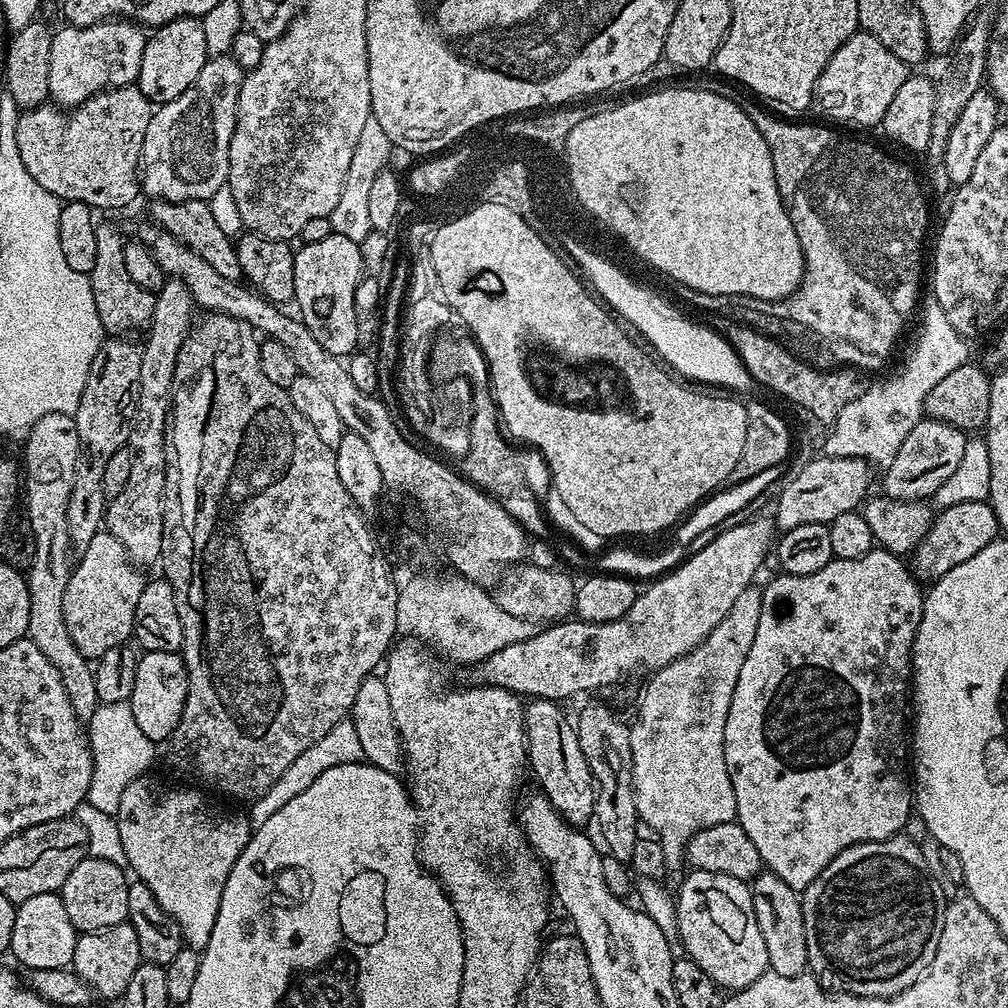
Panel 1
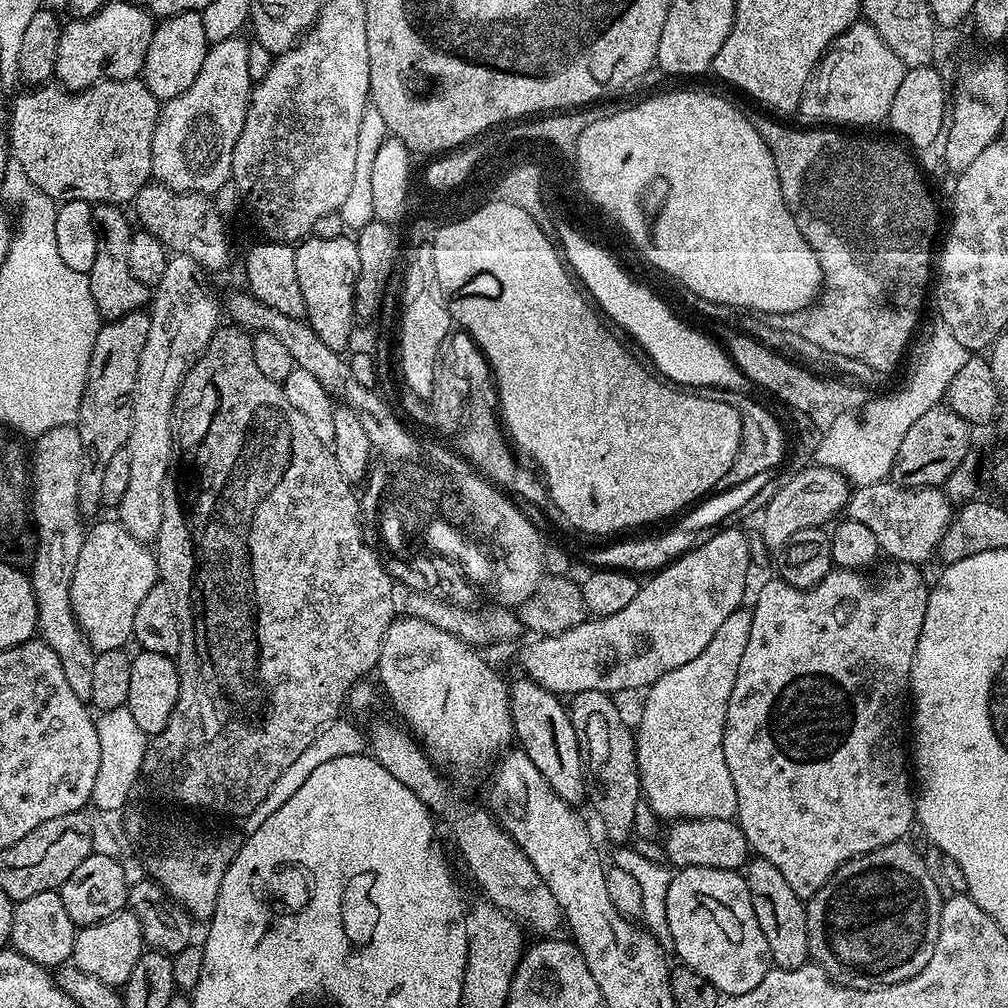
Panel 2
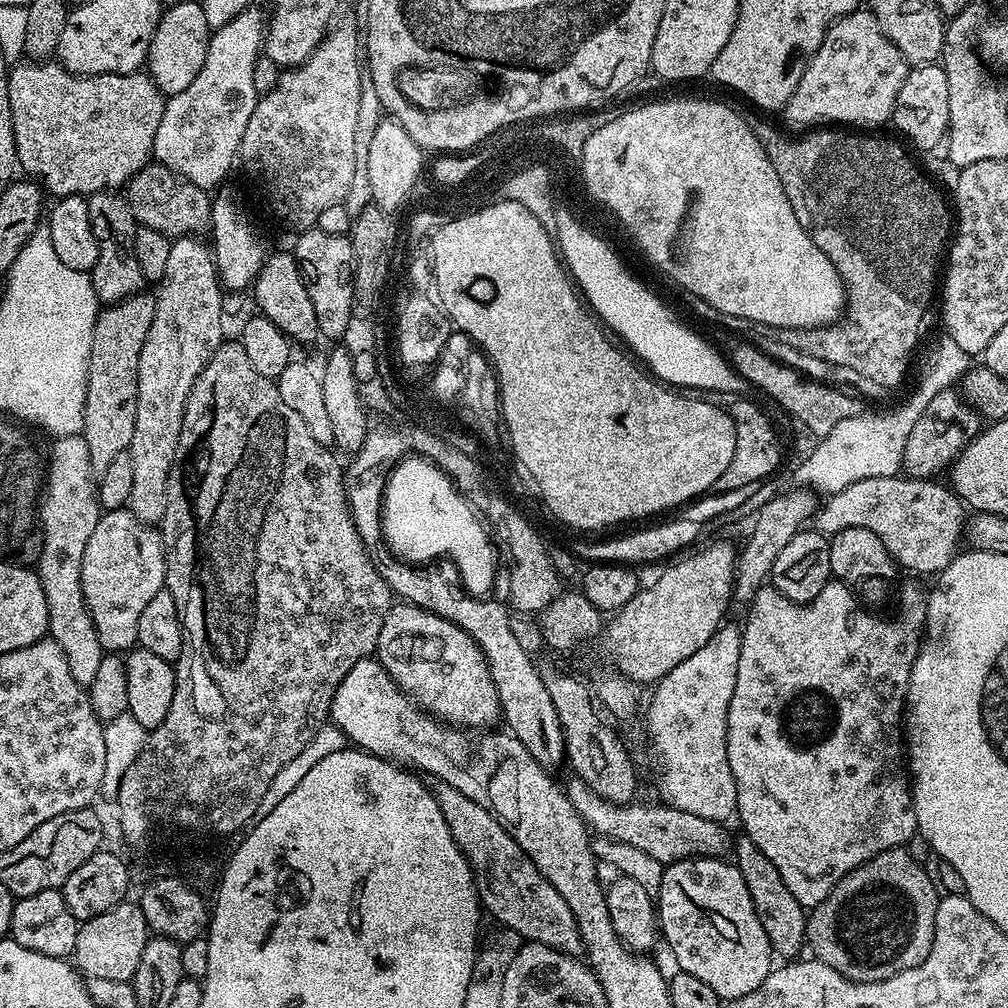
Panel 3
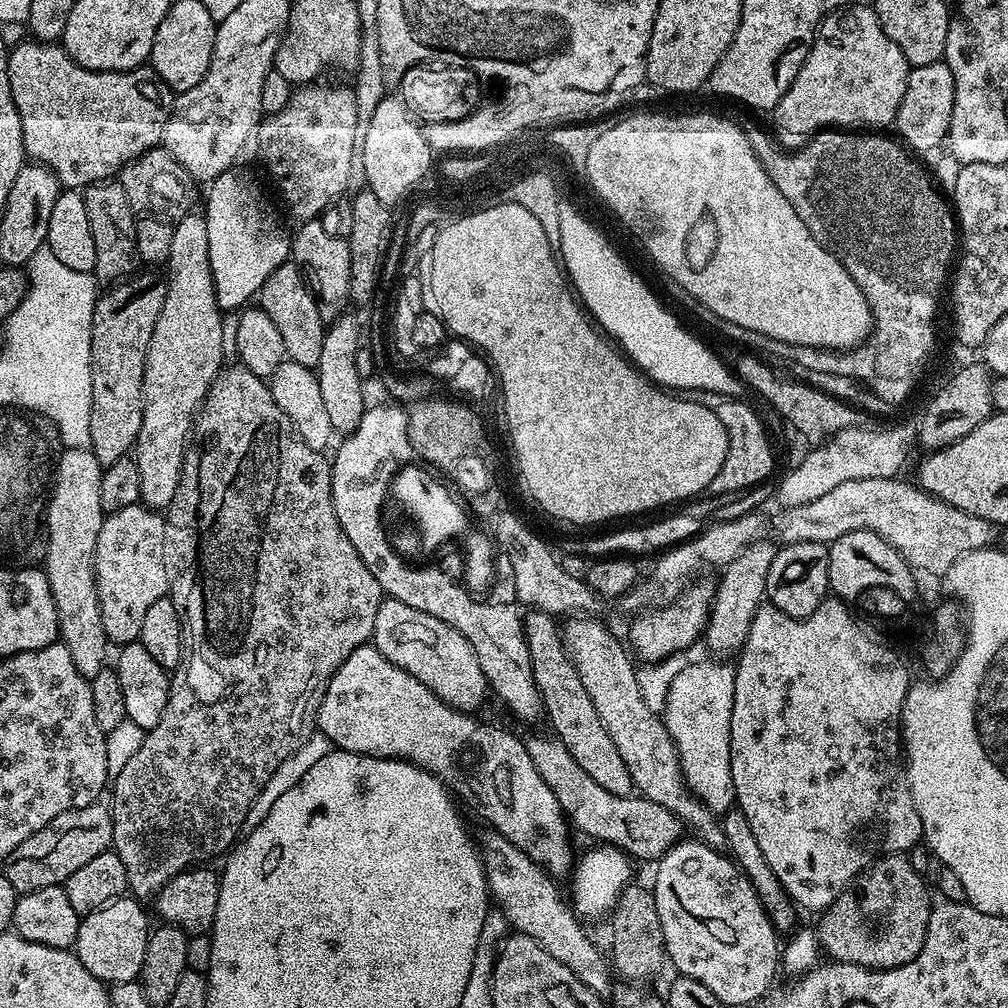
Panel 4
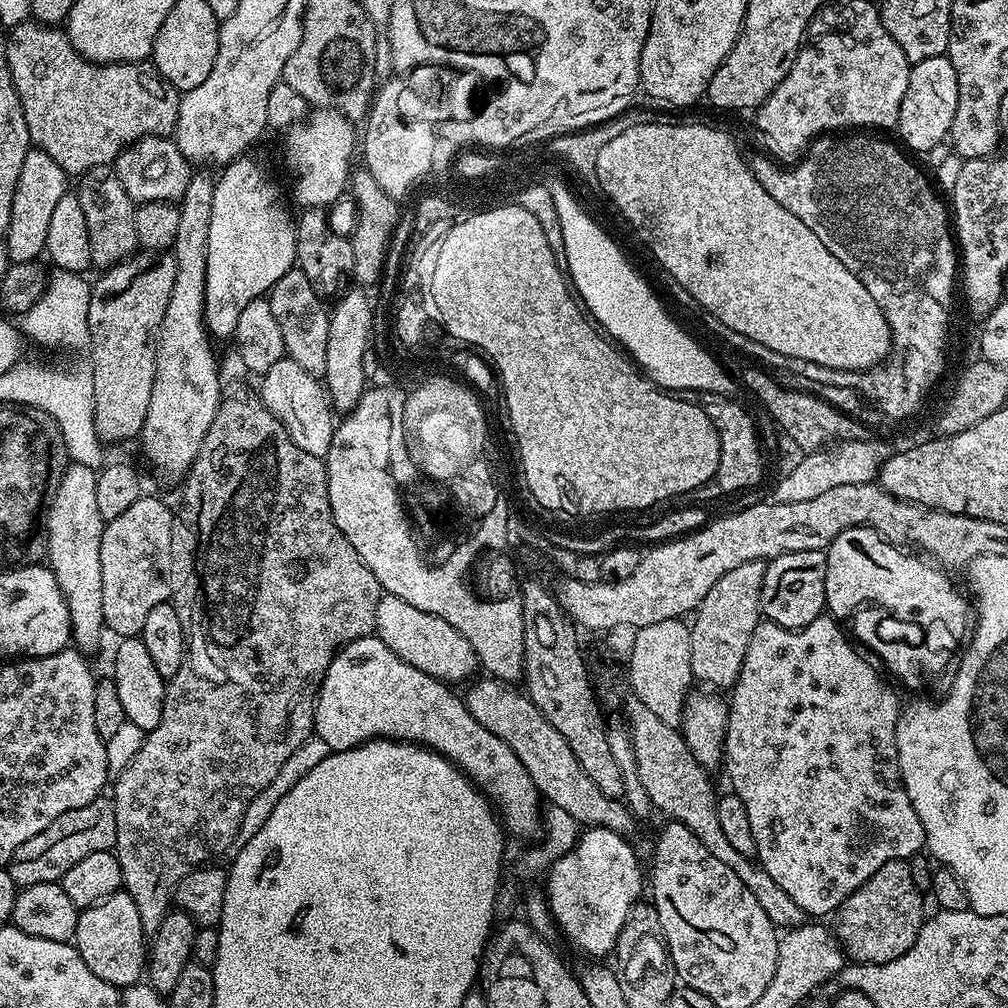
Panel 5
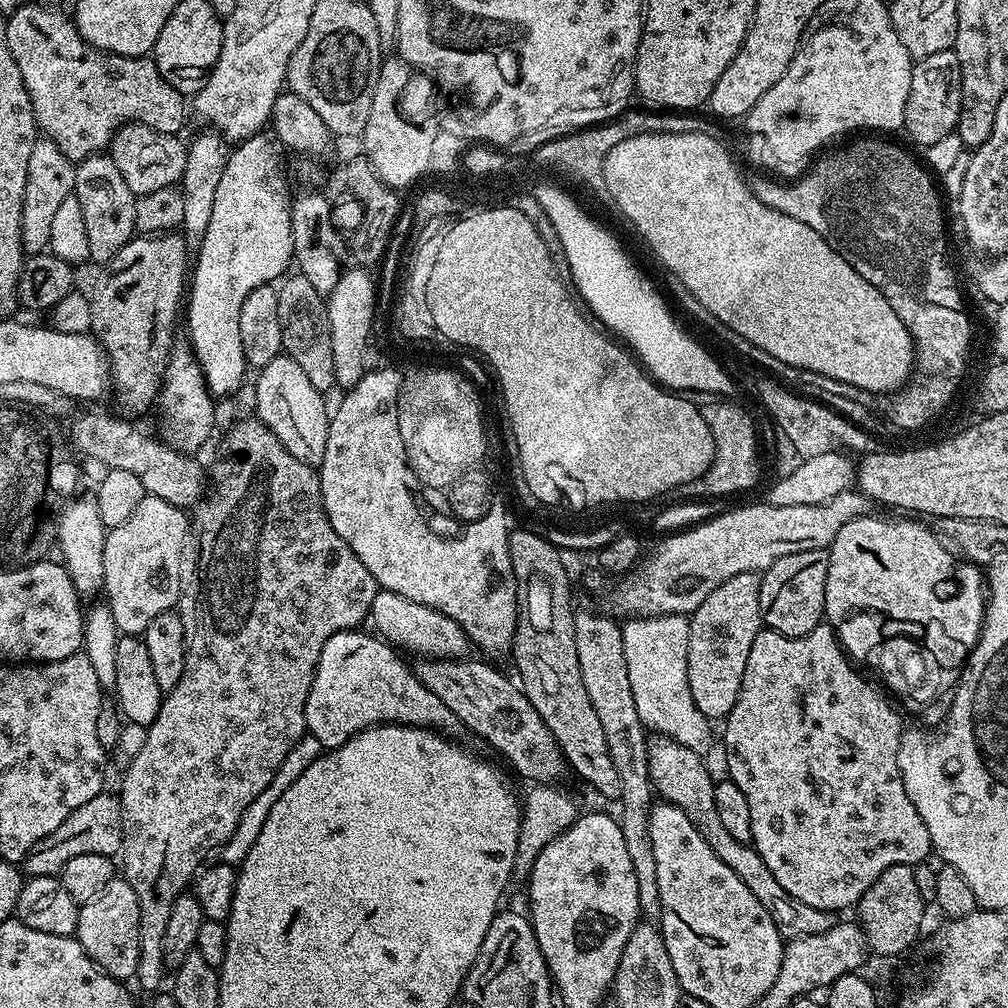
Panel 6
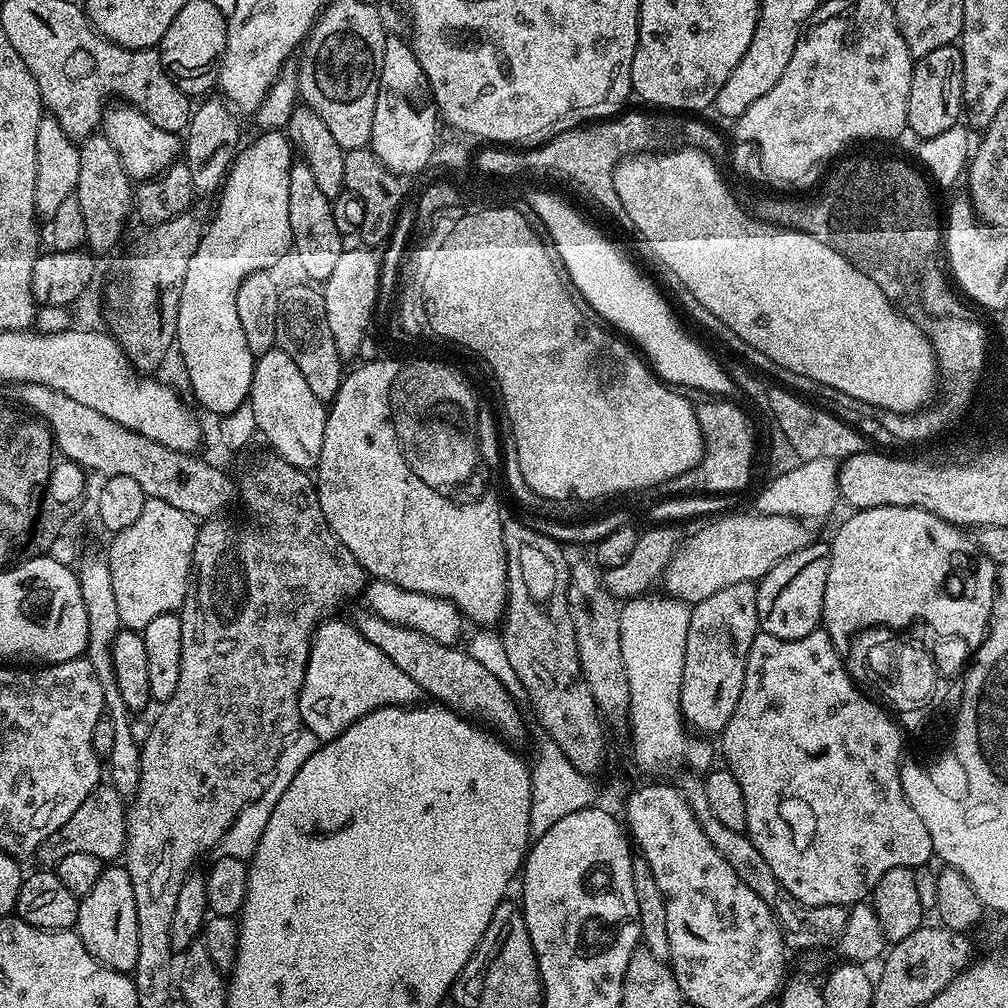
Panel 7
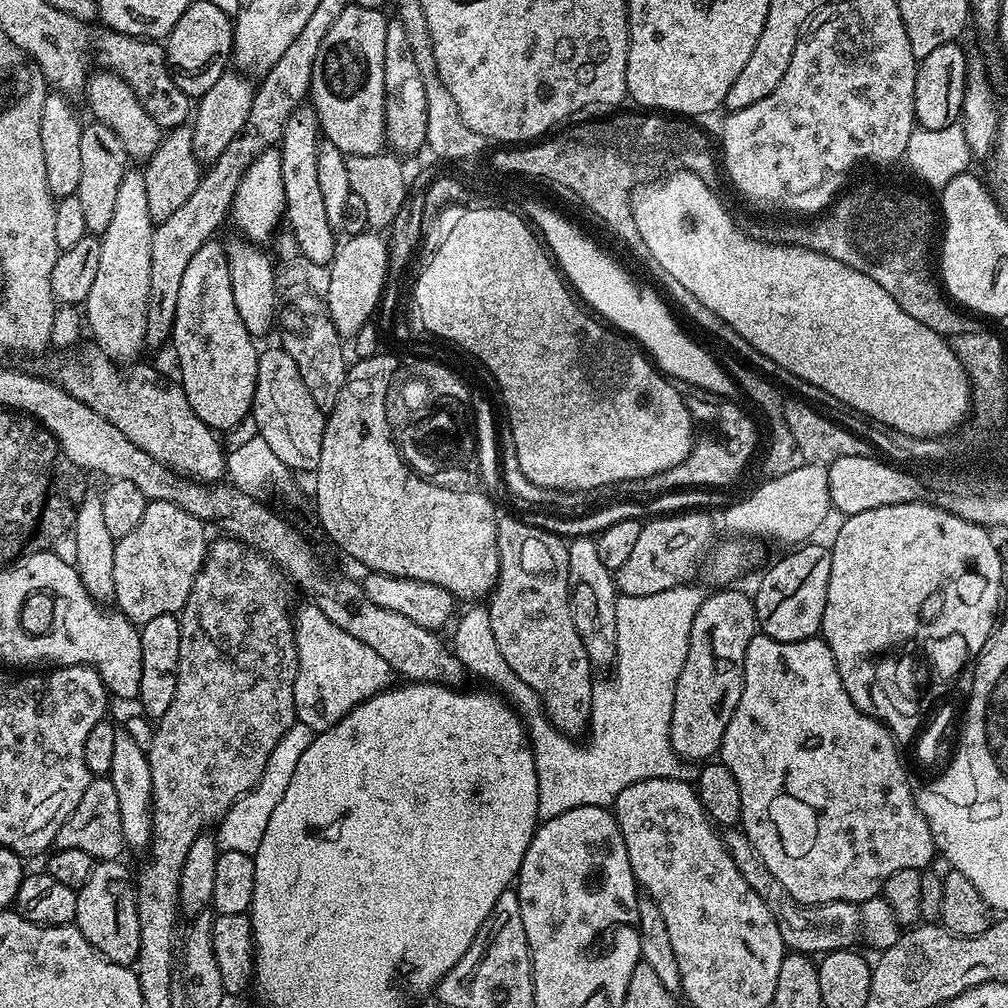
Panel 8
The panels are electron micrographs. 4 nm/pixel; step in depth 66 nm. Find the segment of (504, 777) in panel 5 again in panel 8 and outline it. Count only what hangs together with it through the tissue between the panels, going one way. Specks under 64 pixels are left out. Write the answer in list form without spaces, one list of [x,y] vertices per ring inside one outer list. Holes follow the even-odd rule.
[[[304,602],[300,609],[295,609],[294,627],[298,650],[298,678],[294,678],[296,718],[299,723],[310,726],[313,734],[334,726],[346,714],[350,714],[354,706],[358,706],[363,700],[369,700],[374,694],[383,692],[393,683],[394,673],[386,658],[381,658],[375,650],[370,650],[370,646],[358,642],[358,638],[346,634],[346,630],[334,626],[334,622],[330,622],[330,618],[326,618],[326,614],[322,614],[322,610],[318,610],[318,606],[311,602]]]

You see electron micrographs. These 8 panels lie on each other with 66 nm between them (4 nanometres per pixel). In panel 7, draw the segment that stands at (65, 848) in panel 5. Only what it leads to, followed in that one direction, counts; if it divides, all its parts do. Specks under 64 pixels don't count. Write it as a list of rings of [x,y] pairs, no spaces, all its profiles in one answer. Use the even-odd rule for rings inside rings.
[[[101,783],[99,788],[95,788],[74,810],[72,817],[62,825],[57,832],[50,834],[40,843],[38,857],[40,856],[41,865],[55,866],[66,854],[94,854],[94,858],[105,862],[112,862],[124,851],[124,842],[128,839],[128,818],[126,815],[126,800],[118,794],[118,790],[112,787],[111,783]]]

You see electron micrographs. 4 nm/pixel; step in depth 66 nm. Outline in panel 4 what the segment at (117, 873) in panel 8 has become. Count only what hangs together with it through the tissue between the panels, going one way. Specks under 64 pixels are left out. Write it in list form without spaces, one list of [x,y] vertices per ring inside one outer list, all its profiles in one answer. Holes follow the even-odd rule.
[[[125,894],[81,919],[74,951],[82,966],[86,966],[94,978],[103,980],[105,985],[130,982],[139,977],[142,958],[146,958],[146,942],[150,931],[144,908],[141,901]]]

